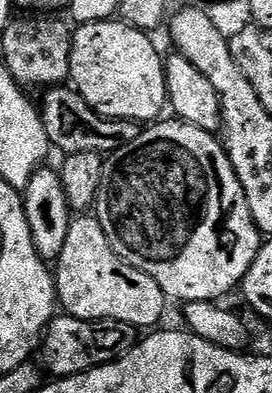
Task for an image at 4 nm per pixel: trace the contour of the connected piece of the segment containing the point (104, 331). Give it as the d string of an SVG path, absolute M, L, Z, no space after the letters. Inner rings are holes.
M59 314L47 325L47 330L41 337L41 364L52 377L76 376L90 368L119 360L129 354L129 350L133 350L140 339L140 329L129 322L82 320L76 316Z

